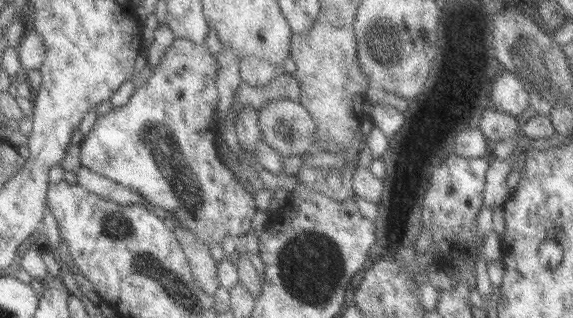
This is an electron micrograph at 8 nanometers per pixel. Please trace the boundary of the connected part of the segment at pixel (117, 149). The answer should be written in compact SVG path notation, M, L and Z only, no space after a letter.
M174 39L151 70L152 74L147 79L135 82L125 105L113 107L96 117L90 131L79 143L79 164L135 191L149 208L160 207L170 213L174 223L179 223L207 247L211 243L220 244L225 235L237 240L239 235L249 231L251 216L259 207L255 198L226 169L215 142L218 137L218 125L214 119L217 100L213 84L216 77L215 56L210 56L205 42L194 45L187 39Z

